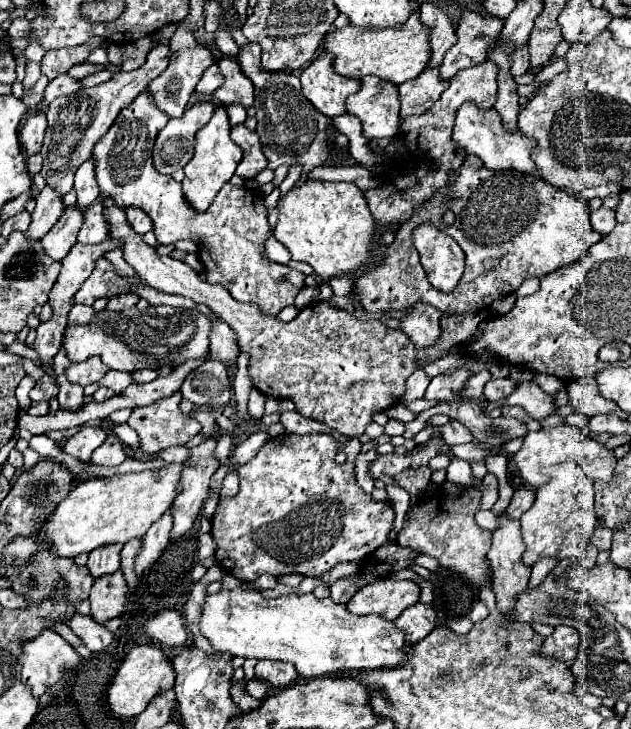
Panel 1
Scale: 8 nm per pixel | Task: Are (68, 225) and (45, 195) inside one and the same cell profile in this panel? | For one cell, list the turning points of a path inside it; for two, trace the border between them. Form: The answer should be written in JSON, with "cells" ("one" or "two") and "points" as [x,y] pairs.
{"cells":"two","points":[[40,242],[42,237],[47,235],[48,231],[62,218],[65,207]]}

